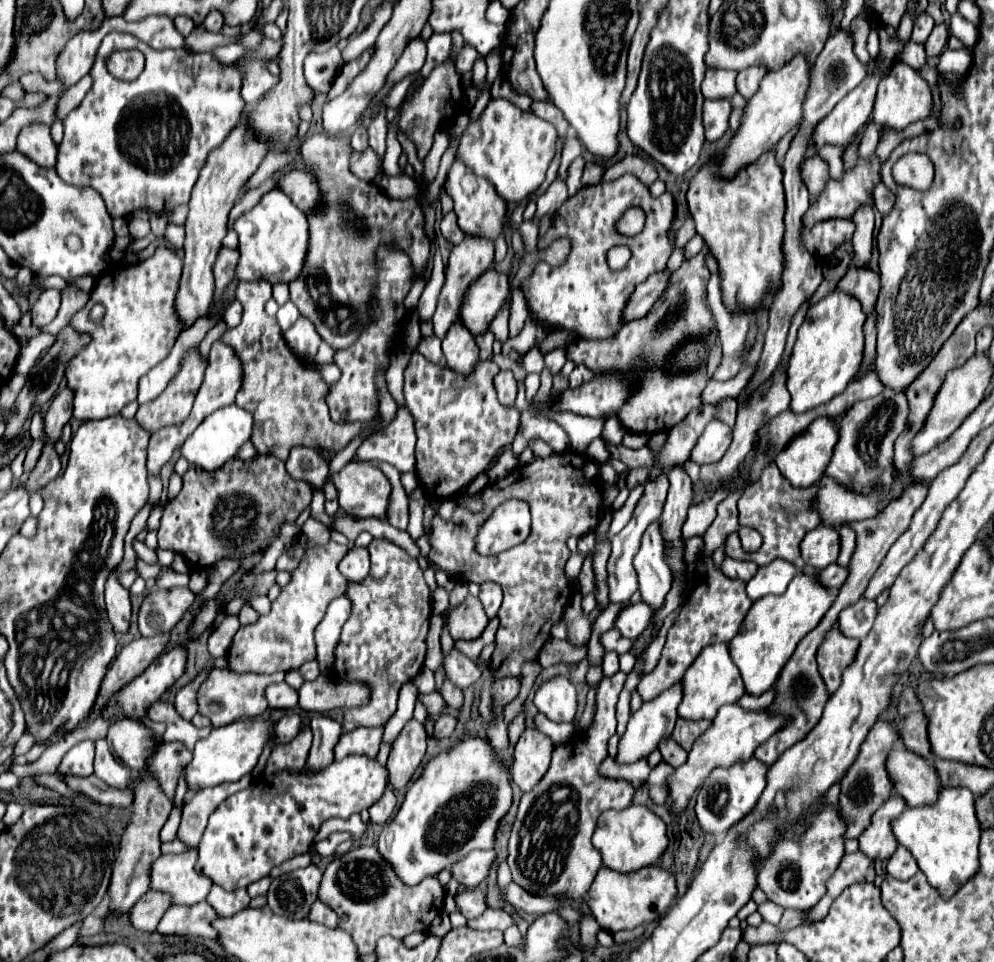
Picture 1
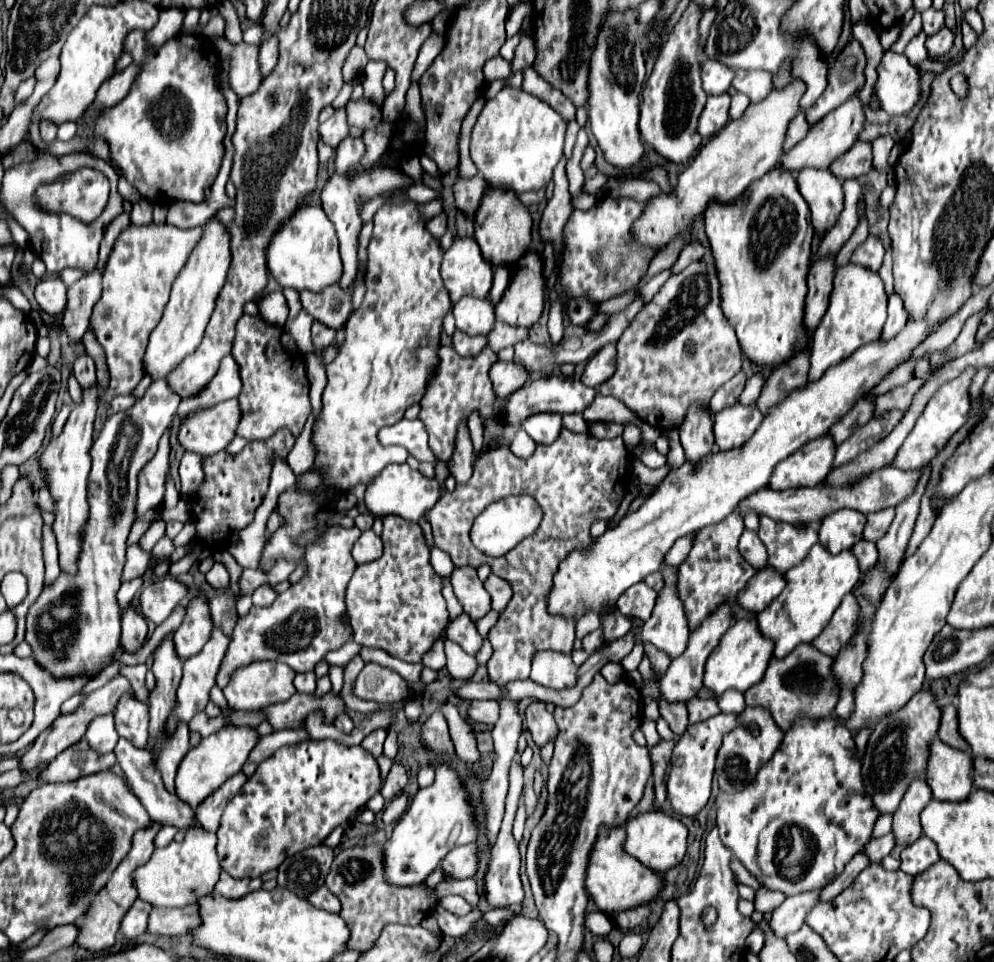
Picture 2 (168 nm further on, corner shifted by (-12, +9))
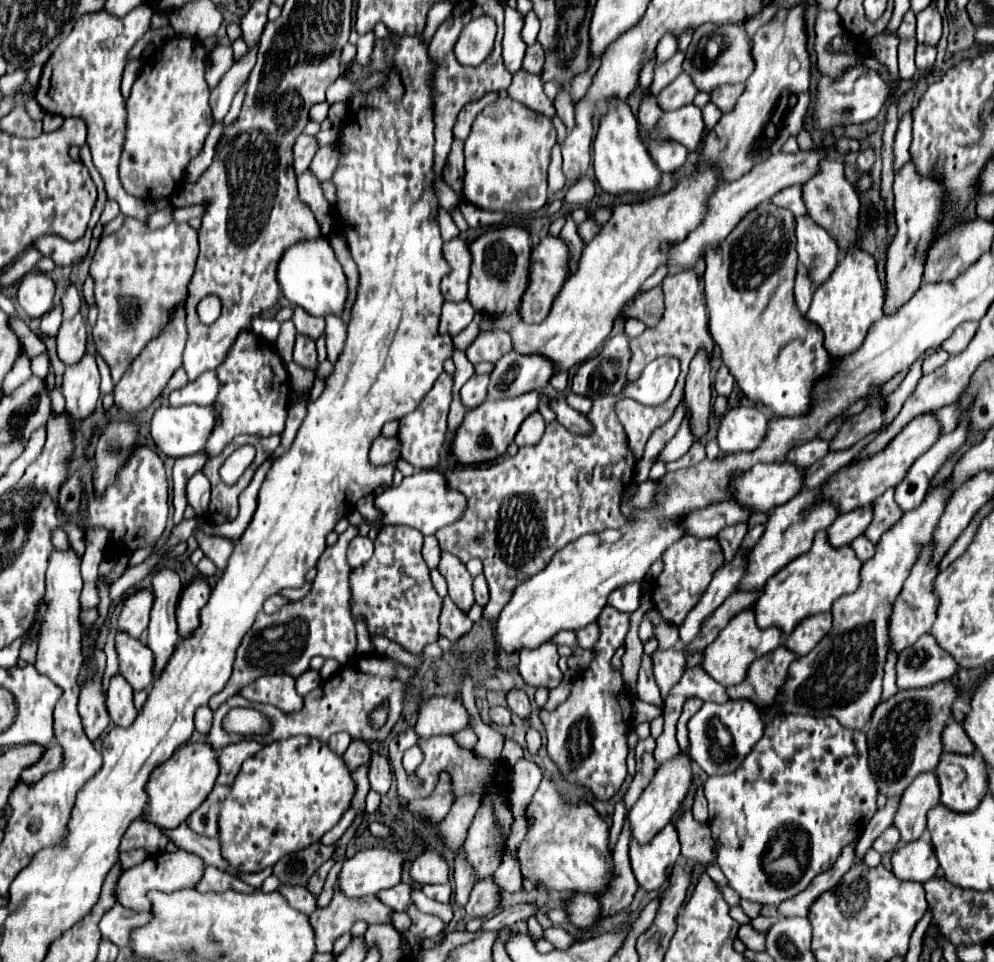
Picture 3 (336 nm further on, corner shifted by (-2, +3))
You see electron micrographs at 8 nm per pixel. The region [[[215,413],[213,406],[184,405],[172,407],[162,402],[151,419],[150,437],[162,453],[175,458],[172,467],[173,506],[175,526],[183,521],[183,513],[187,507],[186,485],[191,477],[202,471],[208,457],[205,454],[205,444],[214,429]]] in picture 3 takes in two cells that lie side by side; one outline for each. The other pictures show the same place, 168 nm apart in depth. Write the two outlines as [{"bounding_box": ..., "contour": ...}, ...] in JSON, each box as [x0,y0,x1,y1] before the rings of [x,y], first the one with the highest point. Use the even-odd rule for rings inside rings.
[{"bounding_box":[150,402,214,460],"contour":[[[162,402],[159,409],[155,411],[153,419],[151,419],[150,437],[162,453],[176,460],[204,451],[214,425],[213,406],[184,405],[182,407],[172,407]]]},{"bounding_box":[172,451,207,526],"contour":[[[204,451],[175,460],[172,467],[173,506],[175,506],[173,521],[175,526],[183,521],[183,513],[188,504],[186,485],[197,471],[203,470],[207,460],[207,454]]]}]

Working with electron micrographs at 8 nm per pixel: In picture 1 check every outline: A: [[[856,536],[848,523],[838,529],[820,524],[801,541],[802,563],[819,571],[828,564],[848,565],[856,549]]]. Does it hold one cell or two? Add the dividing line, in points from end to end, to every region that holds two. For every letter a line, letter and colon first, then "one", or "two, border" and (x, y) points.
A: two, border (838, 529), (839, 552), (835, 560), (836, 562)

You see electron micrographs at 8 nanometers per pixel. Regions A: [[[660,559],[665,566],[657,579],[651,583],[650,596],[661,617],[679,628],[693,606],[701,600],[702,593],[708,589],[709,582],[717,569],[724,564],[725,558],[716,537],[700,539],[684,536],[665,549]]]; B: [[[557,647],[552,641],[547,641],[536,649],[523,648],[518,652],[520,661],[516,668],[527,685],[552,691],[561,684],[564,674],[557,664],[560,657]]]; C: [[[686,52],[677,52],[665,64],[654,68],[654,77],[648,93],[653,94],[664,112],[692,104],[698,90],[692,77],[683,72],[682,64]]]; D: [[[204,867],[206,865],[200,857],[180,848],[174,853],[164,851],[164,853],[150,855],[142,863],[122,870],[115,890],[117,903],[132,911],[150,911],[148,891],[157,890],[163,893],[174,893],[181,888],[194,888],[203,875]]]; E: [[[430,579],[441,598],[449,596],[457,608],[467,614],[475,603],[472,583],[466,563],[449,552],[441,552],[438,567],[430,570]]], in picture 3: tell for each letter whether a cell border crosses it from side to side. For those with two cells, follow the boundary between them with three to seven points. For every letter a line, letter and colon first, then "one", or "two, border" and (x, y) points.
A: one
B: one
C: two, border (682, 72), (668, 83), (656, 96)
D: one
E: two, border (436, 567), (446, 580), (448, 595)

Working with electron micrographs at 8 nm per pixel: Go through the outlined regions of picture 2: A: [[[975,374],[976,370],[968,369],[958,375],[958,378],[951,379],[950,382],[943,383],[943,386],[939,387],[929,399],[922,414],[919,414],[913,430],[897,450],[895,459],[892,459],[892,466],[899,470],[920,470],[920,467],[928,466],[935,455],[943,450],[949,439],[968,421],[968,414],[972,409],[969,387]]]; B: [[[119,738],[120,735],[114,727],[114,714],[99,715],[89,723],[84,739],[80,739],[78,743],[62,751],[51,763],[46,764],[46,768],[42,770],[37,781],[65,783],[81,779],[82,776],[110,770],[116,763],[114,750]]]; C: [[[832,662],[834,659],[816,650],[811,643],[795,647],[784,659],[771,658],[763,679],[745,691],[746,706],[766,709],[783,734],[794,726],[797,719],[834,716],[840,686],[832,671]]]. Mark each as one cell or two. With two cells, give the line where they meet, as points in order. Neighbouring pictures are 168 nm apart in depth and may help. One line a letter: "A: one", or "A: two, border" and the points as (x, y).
A: one
B: two, border (84, 737), (92, 750), (98, 753), (113, 752)
C: one

